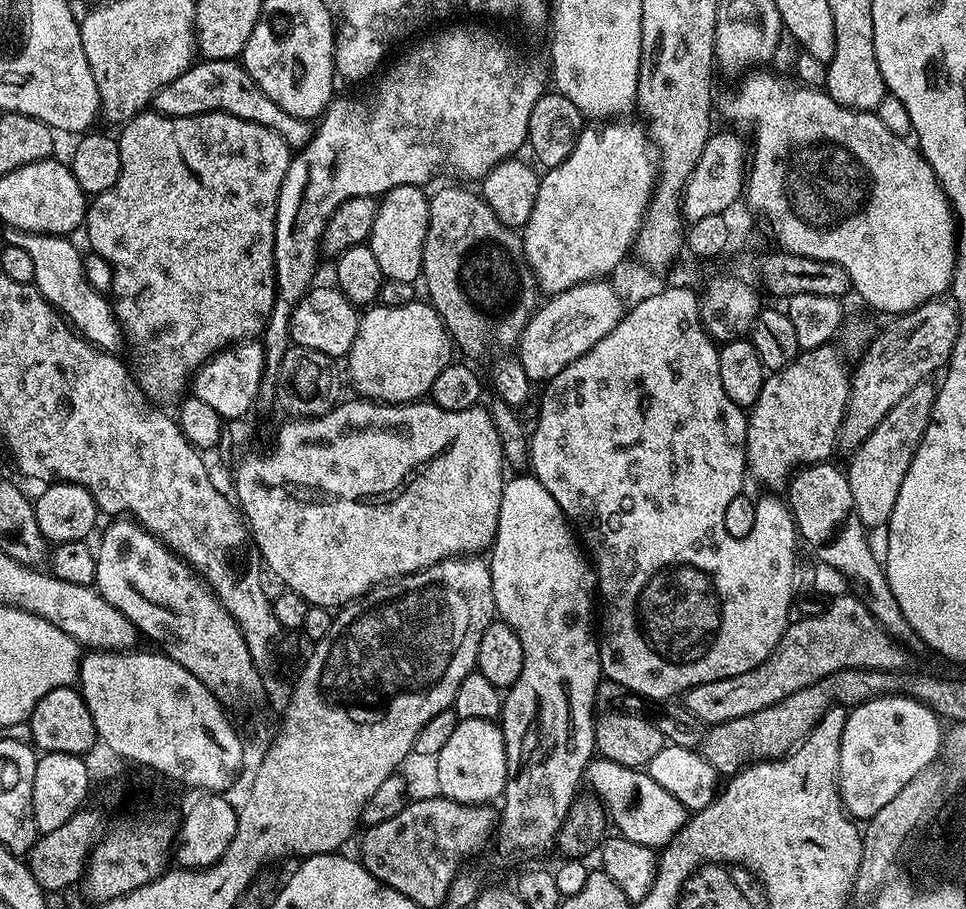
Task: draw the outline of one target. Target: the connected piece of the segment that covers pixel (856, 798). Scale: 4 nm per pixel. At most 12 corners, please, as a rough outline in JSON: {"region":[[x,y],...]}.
{"region":[[909,696],[848,712],[840,801],[867,822],[939,756],[942,721]]}

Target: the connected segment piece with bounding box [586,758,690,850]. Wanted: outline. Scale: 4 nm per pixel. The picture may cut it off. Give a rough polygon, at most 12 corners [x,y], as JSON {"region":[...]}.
{"region":[[603,758],[588,763],[611,827],[662,850],[688,808],[647,771]]}

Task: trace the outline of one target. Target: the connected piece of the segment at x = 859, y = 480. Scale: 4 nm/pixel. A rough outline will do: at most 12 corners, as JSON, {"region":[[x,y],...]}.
{"region":[[914,386],[846,467],[855,519],[883,529],[932,417]]}

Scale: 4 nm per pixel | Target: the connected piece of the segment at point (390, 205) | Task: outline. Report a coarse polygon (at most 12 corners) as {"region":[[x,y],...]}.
{"region":[[418,184],[379,197],[366,243],[385,280],[416,284],[430,196]]}

